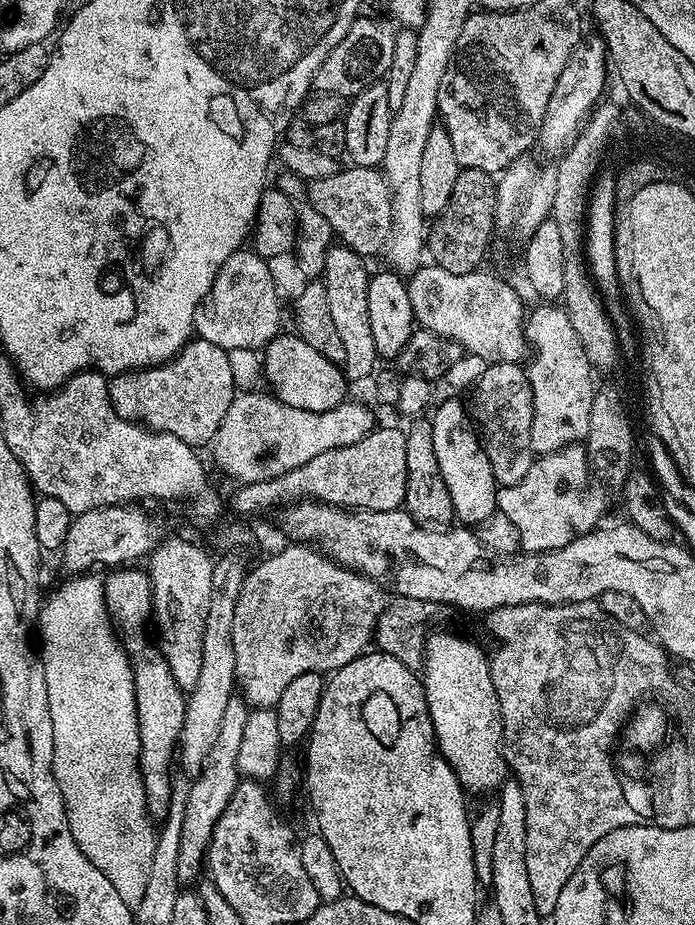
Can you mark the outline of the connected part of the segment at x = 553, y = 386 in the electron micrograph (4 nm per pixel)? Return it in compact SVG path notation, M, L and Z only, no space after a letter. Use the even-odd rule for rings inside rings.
M552 302L541 305L541 308L536 308L533 312L531 309L526 320L526 339L531 356L527 361L526 371L532 386L530 442L537 457L586 440L594 393L594 369L587 360L582 339L578 338L577 331L571 326L568 313Z

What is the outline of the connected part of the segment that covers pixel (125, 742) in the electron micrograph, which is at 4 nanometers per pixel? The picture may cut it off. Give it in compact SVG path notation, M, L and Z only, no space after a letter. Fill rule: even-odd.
M76 574L53 594L43 601L38 617L38 629L40 628L40 644L38 640L38 655L41 664L44 665L44 677L46 678L46 690L50 702L50 722L54 722L54 754L52 755L52 773L58 782L58 790L62 794L62 802L66 806L66 818L70 826L70 834L74 834L74 842L110 878L110 886L118 890L118 895L126 906L136 909L141 905L142 897L149 883L150 866L153 865L154 850L157 831L154 817L148 812L146 806L146 790L142 786L142 774L140 773L140 739L138 738L138 714L136 713L136 699L134 698L134 678L132 677L132 663L128 661L128 654L124 651L124 645L117 629L114 627L112 617L108 615L108 603L104 597L104 580L96 577L96 574Z

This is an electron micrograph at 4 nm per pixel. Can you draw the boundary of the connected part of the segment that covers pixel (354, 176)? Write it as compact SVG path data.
M355 166L341 167L338 172L331 174L330 178L318 178L311 181L306 188L307 203L314 206L314 210L318 210L318 214L322 214L322 218L326 218L326 222L330 222L333 233L338 237L339 243L345 244L350 250L354 250L359 256L371 258L385 251L389 236L392 235L392 192L388 189L388 177L384 175L380 168L357 168Z

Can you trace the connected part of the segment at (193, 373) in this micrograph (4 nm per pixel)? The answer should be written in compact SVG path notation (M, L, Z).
M193 338L167 364L133 368L131 372L111 377L110 402L116 413L130 422L143 424L154 432L174 434L174 438L182 438L182 442L193 446L211 445L218 426L222 426L222 418L226 418L226 410L230 410L230 402L238 394L232 360L222 346Z

